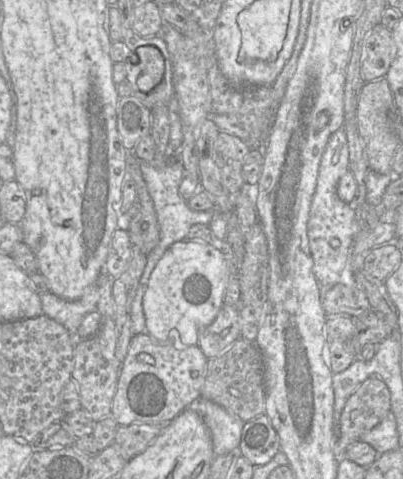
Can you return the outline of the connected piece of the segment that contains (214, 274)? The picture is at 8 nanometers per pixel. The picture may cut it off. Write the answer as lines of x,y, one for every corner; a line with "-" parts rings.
200,238
185,239
172,244
153,269
143,296
146,332
161,343
170,340
172,329
179,332
182,344
197,345
201,332
211,324
224,305
224,294
229,276
229,263
223,253

